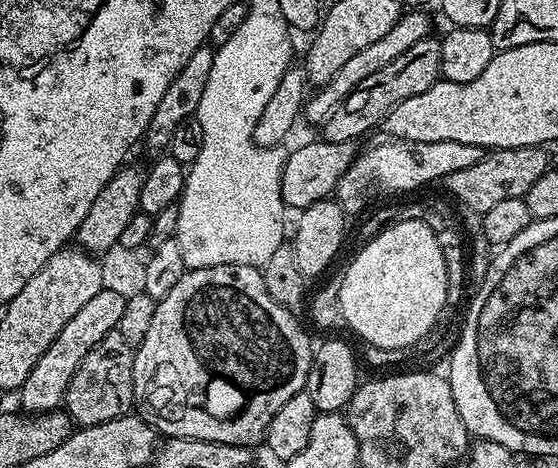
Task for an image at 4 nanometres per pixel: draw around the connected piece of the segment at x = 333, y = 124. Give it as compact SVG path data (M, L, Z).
M430 35L427 39L419 39L415 47L403 51L401 57L391 59L387 67L375 71L339 107L332 117L325 120L323 126L323 137L326 141L348 141L350 139L361 139L364 133L369 133L373 128L384 122L385 116L390 111L389 101L393 105L403 103L403 99L412 99L415 95L423 95L441 77L441 42L436 36Z

